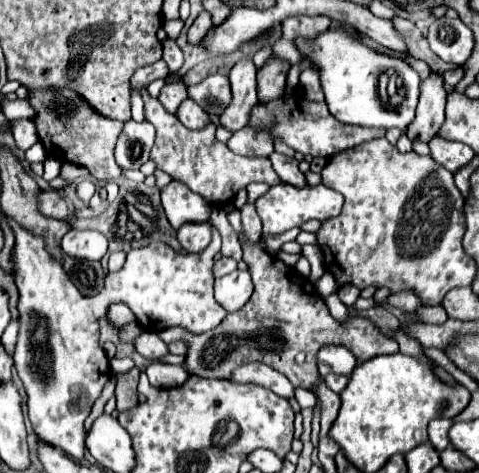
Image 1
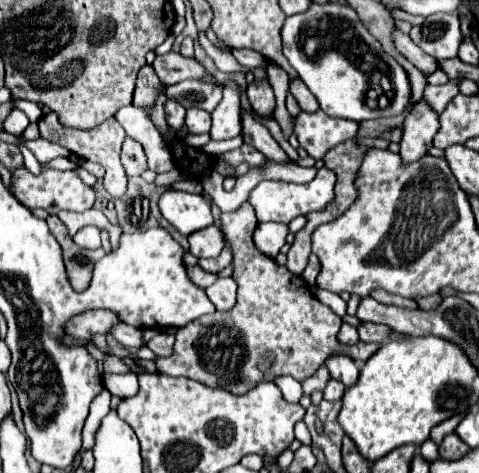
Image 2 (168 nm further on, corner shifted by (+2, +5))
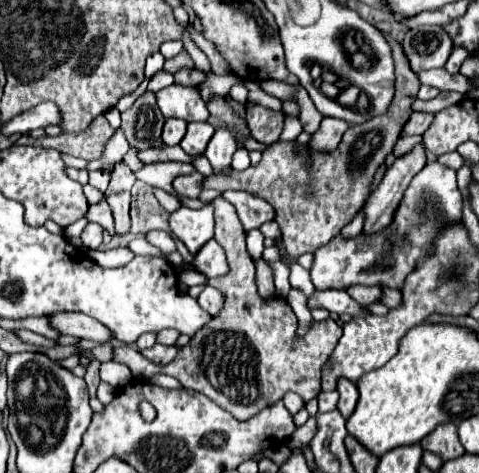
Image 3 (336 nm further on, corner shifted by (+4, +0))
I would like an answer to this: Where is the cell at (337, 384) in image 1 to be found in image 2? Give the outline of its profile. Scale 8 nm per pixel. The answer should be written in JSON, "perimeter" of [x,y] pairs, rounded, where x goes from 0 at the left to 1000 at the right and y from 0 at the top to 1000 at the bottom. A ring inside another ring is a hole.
{"perimeter":[[[687,799],[683,820],[678,820],[678,829],[674,829],[674,841],[678,841],[678,846],[712,846],[716,825],[720,825],[720,816],[716,816],[708,803]]]}

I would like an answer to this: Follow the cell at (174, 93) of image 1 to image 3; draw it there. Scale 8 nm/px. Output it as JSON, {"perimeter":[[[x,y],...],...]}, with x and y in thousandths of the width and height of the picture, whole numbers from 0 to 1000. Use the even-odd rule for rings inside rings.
{"perimeter":[[[349,252],[344,268],[340,268],[340,302],[344,307],[374,307],[386,285],[386,273],[390,273],[390,256]]]}

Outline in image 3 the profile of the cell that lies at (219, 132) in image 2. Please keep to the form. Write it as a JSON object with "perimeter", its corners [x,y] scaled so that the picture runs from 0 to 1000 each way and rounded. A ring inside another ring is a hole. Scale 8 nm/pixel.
{"perimeter":[[[453,273],[428,315],[428,332],[445,353],[445,370],[457,370],[482,353],[482,328],[491,323],[491,315],[495,315],[495,302],[486,285],[470,273]]]}

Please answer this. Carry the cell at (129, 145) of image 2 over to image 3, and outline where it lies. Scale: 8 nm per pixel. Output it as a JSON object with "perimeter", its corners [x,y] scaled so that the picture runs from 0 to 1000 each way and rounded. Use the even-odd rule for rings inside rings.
{"perimeter":[[[244,345],[236,366],[232,366],[232,387],[228,387],[223,404],[219,404],[219,416],[269,404],[278,395],[278,387],[282,387],[282,374],[278,374],[273,357],[265,349],[257,349],[257,345]]]}

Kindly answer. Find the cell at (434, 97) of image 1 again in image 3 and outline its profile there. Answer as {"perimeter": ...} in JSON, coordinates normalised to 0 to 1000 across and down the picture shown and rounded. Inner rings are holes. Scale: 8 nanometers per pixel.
{"perimeter":[[[871,307],[858,323],[850,323],[850,332],[825,336],[825,345],[808,357],[800,383],[787,391],[787,400],[775,408],[775,416],[766,421],[758,438],[762,446],[758,493],[762,497],[795,493],[800,484],[808,484],[808,476],[816,476],[846,400],[883,353],[887,353],[883,307]]]}

